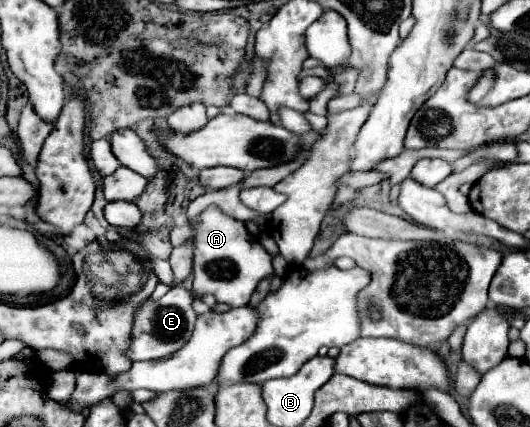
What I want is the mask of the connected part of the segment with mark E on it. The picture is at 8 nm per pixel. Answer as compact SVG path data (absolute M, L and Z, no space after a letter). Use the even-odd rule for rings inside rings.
M173 286L157 302L147 300L135 316L133 334L131 334L133 344L129 350L129 358L131 360L155 360L155 358L167 358L173 352L177 352L191 338L191 332L195 326L197 314L193 312L191 302L193 302L193 294L181 286Z

